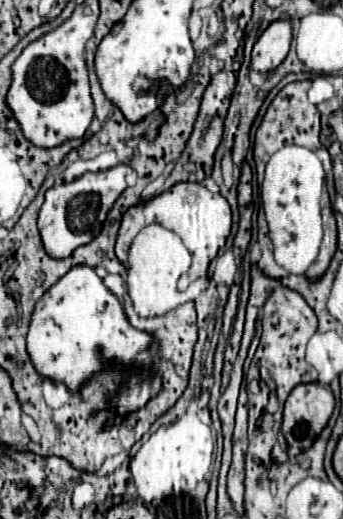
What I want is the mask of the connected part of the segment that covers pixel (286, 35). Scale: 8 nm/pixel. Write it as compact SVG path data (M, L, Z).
M289 21L271 23L263 35L257 39L251 53L251 71L273 71L277 69L289 53L291 45L291 25Z

